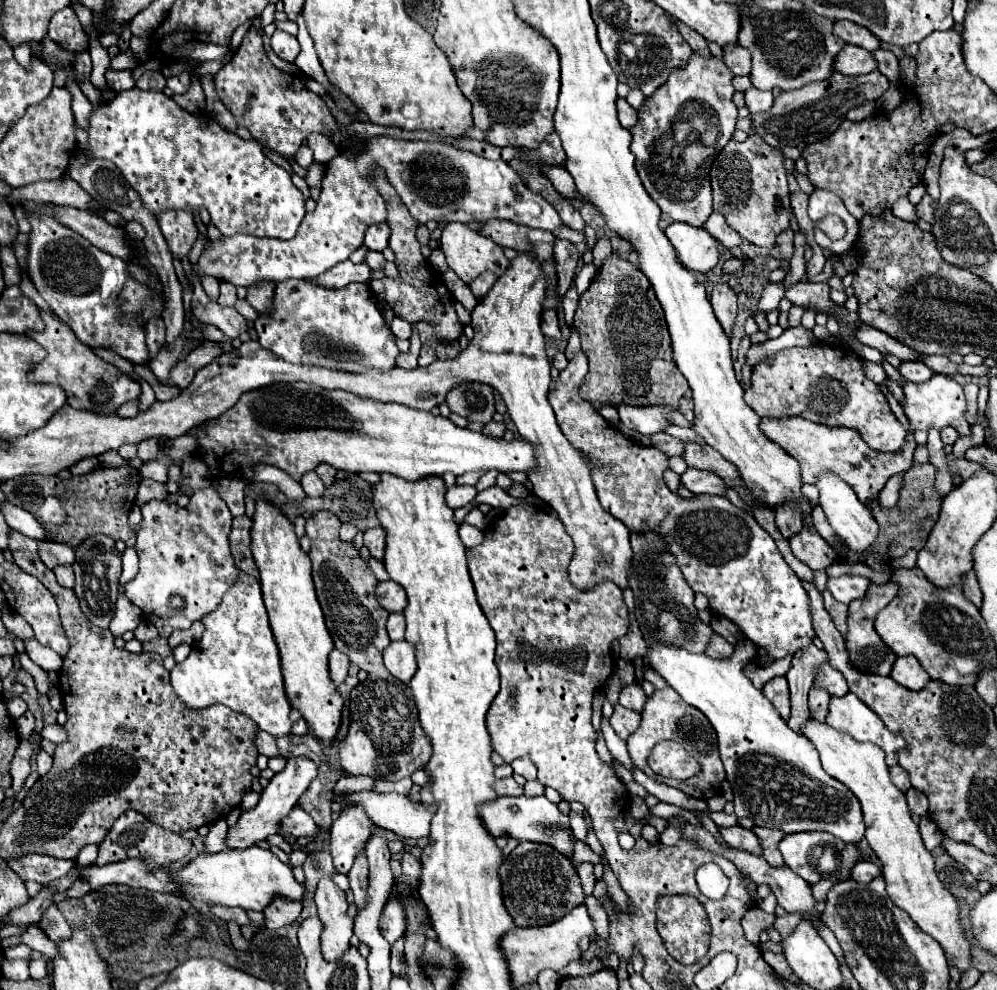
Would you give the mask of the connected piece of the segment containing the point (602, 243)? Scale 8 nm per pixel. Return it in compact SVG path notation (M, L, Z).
M602 236L602 238L596 242L592 254L594 254L594 262L596 262L596 266L602 266L602 262L612 254L610 238L608 238L608 236Z

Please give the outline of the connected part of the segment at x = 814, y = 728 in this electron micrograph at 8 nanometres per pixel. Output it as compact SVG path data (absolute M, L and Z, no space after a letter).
M808 718L800 728L820 752L822 768L832 778L850 788L850 792L858 798L866 822L866 840L882 862L882 874L886 878L890 900L898 908L906 910L914 924L942 946L948 964L958 968L958 972L966 972L972 966L970 942L966 940L958 918L958 902L944 888L934 870L934 858L924 848L918 826L910 818L904 792L890 782L882 748L870 742L856 742L852 736L834 730L826 722L818 722L814 718Z

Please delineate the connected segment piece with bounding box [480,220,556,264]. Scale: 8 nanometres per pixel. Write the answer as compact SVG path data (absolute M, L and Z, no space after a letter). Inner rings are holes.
M504 220L486 222L482 226L480 234L484 234L486 238L492 238L502 248L512 248L518 252L532 252L540 264L544 264L546 260L552 258L554 240L556 240L552 236L552 232L532 230L532 228L504 222Z

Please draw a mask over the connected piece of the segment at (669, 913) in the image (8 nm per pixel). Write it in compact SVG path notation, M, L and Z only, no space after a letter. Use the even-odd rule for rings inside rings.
M660 896L656 904L656 928L668 948L668 954L682 962L692 964L706 956L710 946L710 922L704 906L694 896Z

